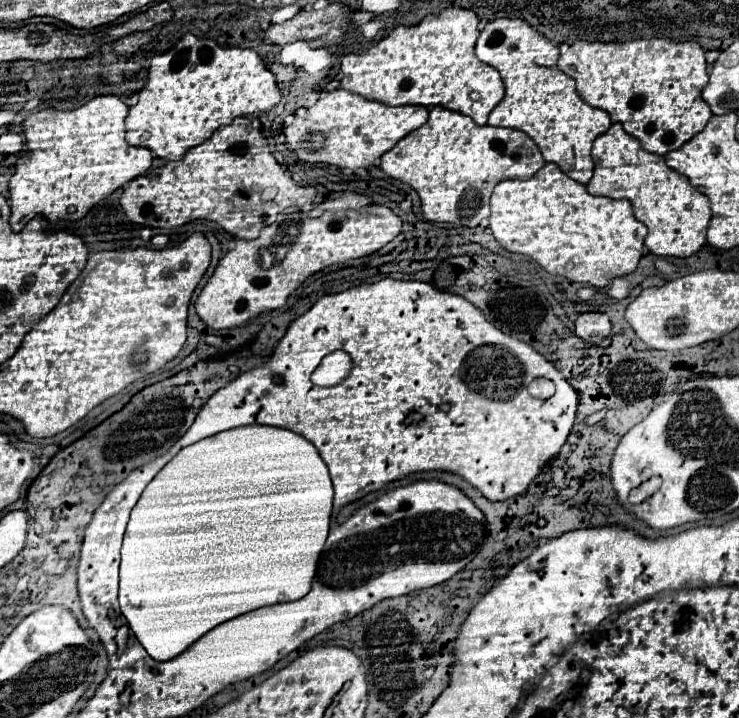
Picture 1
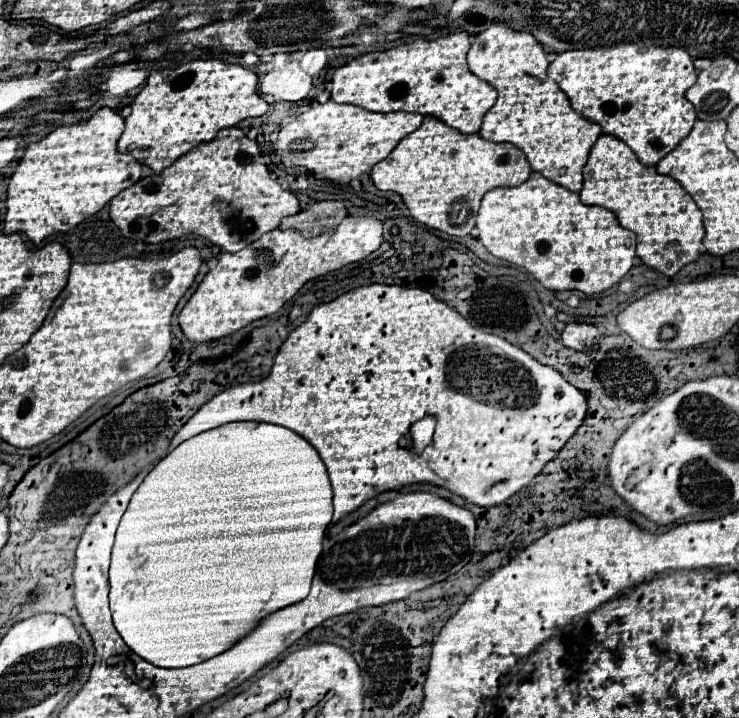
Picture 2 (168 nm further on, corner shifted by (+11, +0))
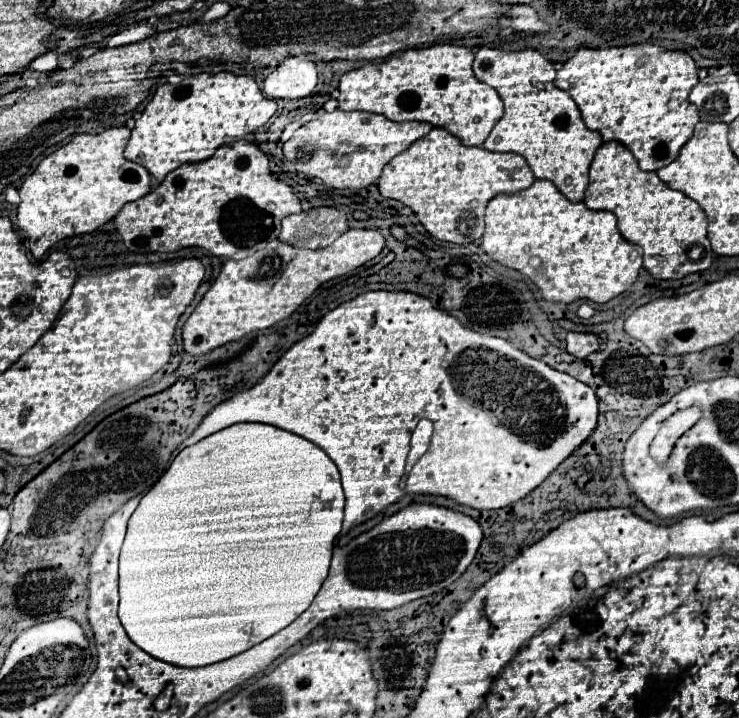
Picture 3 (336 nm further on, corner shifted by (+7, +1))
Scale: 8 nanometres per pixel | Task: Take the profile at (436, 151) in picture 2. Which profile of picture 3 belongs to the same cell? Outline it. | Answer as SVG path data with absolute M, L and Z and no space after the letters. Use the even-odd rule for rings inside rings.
M434 127L412 149L394 157L378 181L382 197L410 207L424 229L438 241L456 245L476 243L484 233L484 209L500 193L518 193L536 181L524 157L492 153L484 147L466 147L450 133Z

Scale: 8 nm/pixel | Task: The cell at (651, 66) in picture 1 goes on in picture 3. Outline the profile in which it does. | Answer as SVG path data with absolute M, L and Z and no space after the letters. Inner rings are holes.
M634 44L626 47L592 49L582 47L556 73L554 85L568 91L576 101L588 129L598 131L602 141L618 141L632 151L642 171L658 171L672 163L682 145L692 137L694 125L700 121L696 105L688 101L692 87L698 83L698 67L684 51L664 51L654 44Z

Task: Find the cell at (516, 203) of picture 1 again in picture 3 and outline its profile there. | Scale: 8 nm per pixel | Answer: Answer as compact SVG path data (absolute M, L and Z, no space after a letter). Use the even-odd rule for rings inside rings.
M536 179L526 191L500 195L488 203L482 249L500 265L526 275L538 287L542 299L552 303L574 303L578 299L606 303L628 291L642 267L642 255L636 245L622 239L616 227L616 217L610 211L590 211L584 203L572 203L556 191L550 181L540 179Z

